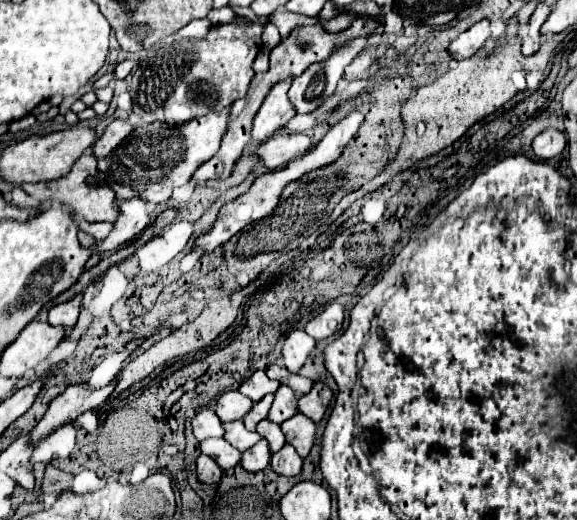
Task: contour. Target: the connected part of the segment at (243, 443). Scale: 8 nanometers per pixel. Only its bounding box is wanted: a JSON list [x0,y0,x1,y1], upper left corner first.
[223,420,261,450]

